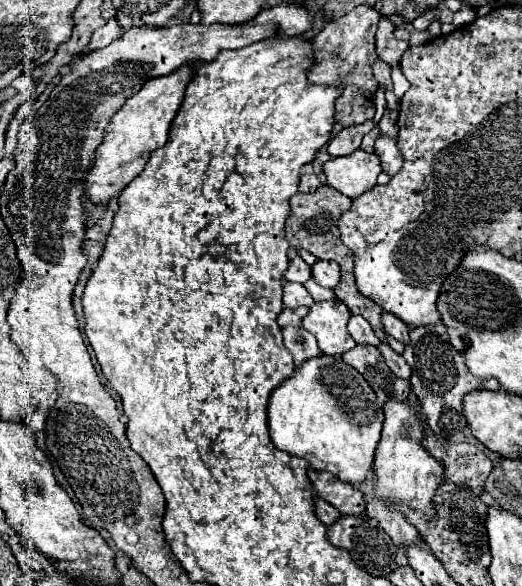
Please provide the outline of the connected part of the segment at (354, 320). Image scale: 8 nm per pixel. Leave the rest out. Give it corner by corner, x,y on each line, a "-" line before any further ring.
352,315
350,321
348,321
348,331
352,335
352,339
356,343
368,343
368,345
378,345
378,337
374,335
374,331
370,329
370,323
364,319
364,317
358,317
358,315

